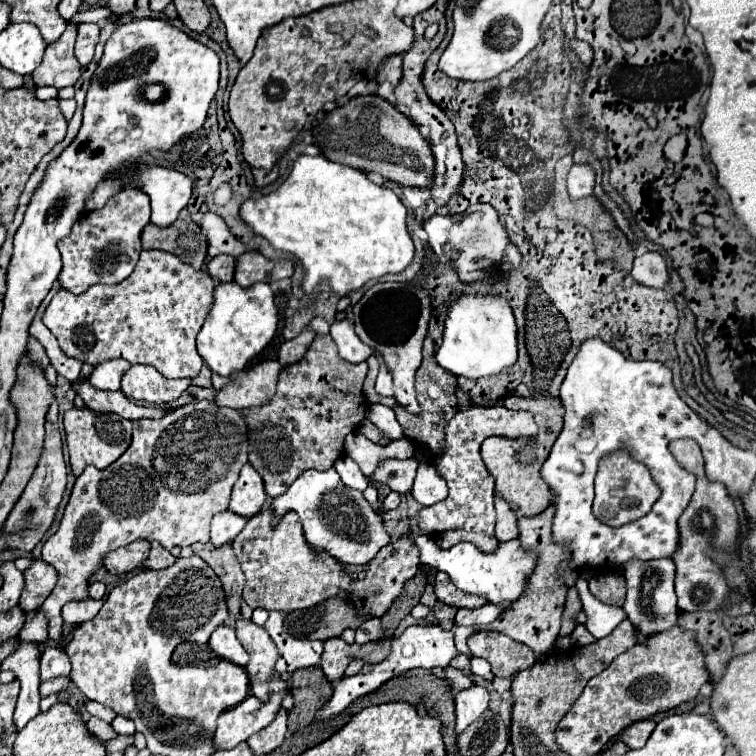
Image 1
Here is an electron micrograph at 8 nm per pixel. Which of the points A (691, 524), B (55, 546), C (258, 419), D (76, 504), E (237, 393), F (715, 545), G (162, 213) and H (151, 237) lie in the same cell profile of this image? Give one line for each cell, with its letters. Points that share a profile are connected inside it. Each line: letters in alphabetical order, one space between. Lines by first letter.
A F
B D
C
E
G
H

